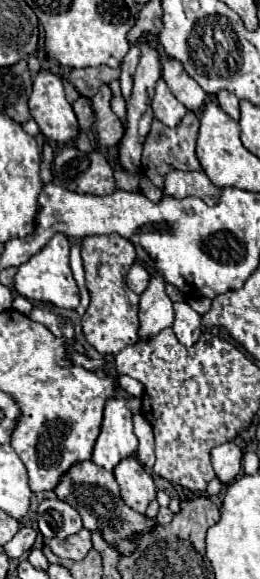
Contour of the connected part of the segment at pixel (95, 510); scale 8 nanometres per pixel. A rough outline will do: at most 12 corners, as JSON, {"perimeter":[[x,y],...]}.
{"perimeter":[[73,464],[53,490],[121,554],[155,526],[125,506],[113,472]]}

